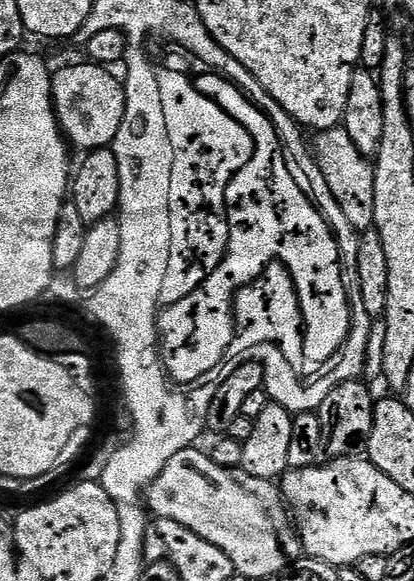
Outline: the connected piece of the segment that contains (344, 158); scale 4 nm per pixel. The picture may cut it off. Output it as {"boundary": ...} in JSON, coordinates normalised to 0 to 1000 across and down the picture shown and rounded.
{"boundary":[[[831,217],[773,225],[758,239],[751,246],[756,269],[821,360],[836,368],[855,398],[870,401],[894,396],[903,380],[903,294],[894,275],[857,255]]]}

